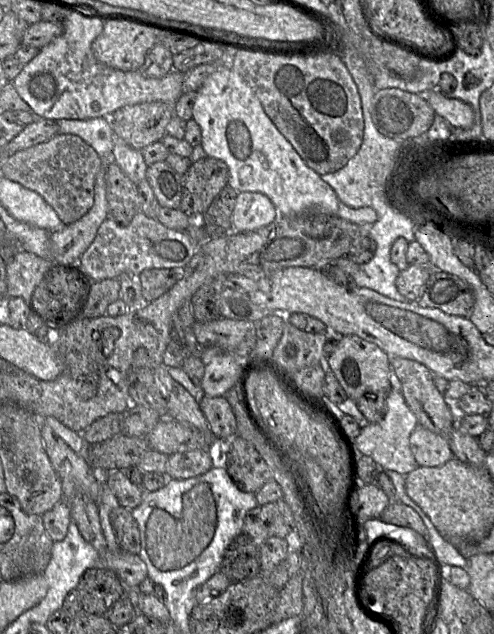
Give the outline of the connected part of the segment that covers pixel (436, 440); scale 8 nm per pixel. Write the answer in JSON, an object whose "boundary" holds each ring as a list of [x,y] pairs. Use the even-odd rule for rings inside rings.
{"boundary":[[[421,425],[412,431],[409,443],[418,466],[441,466],[454,457],[447,439]]]}

